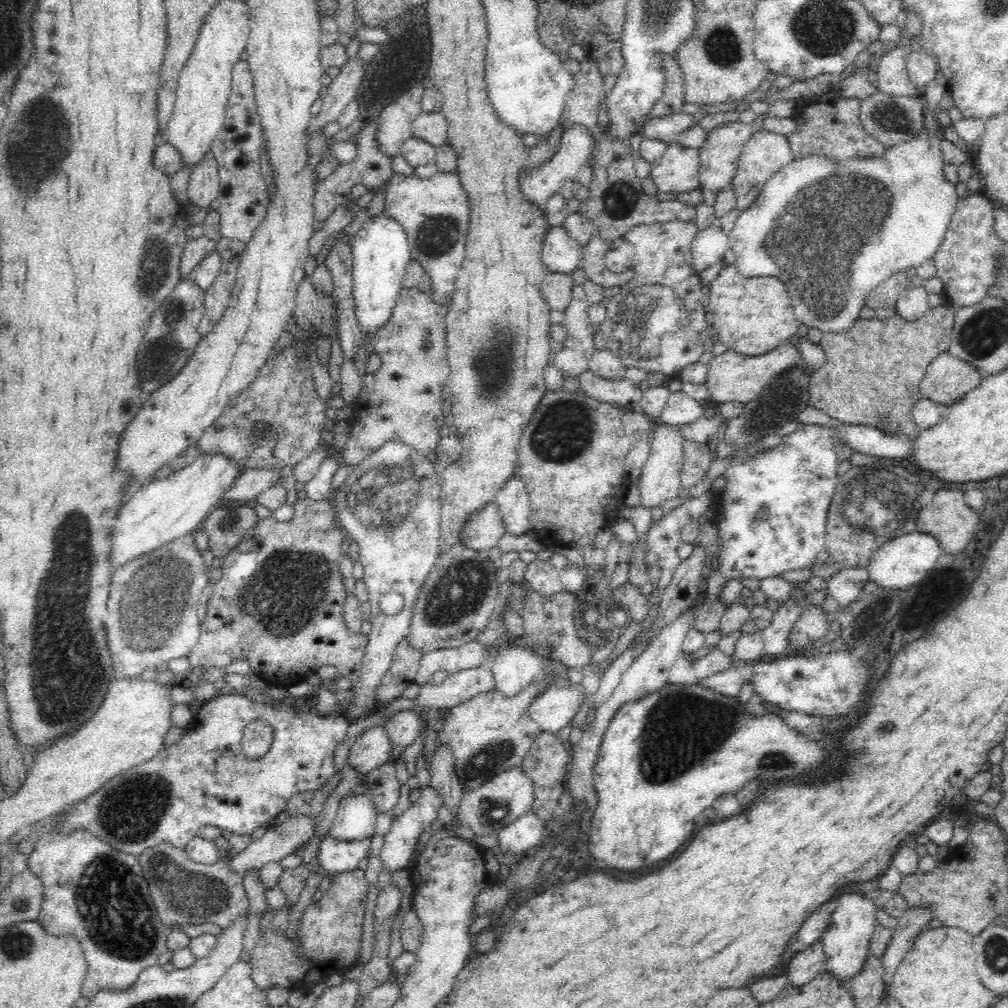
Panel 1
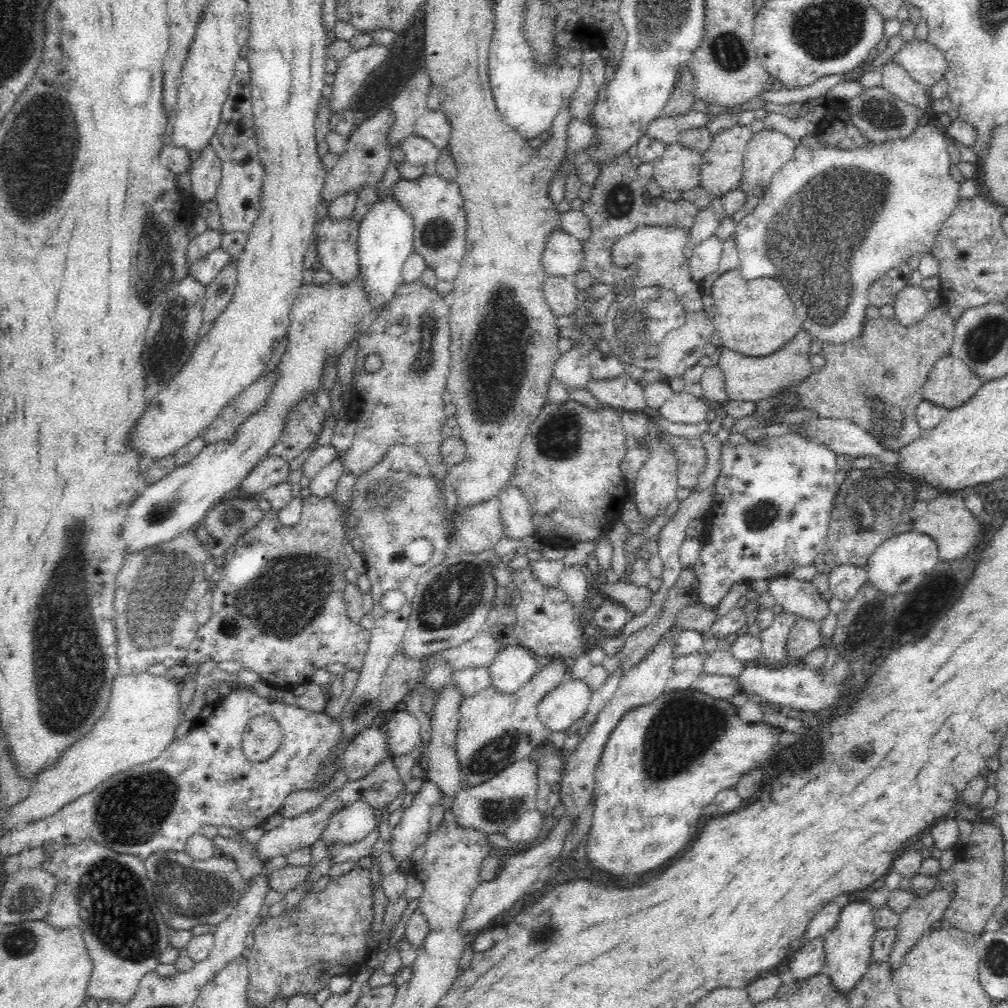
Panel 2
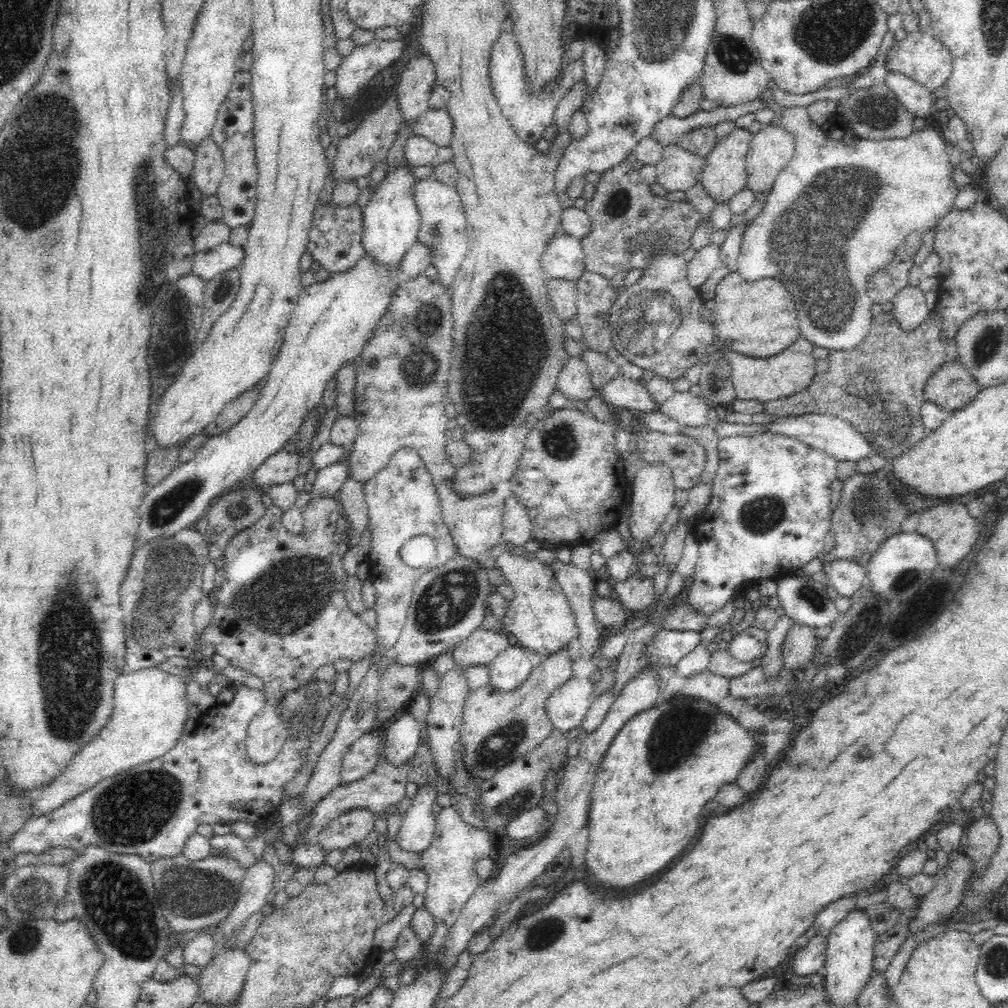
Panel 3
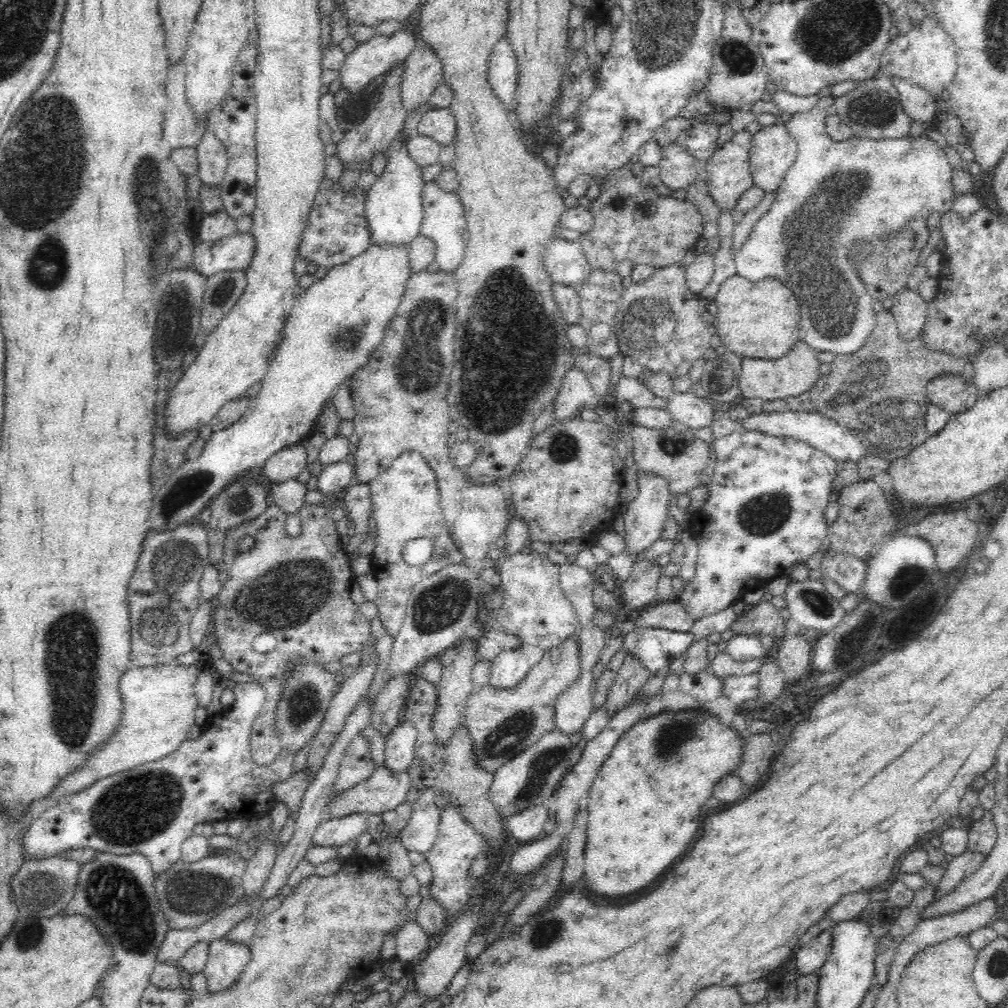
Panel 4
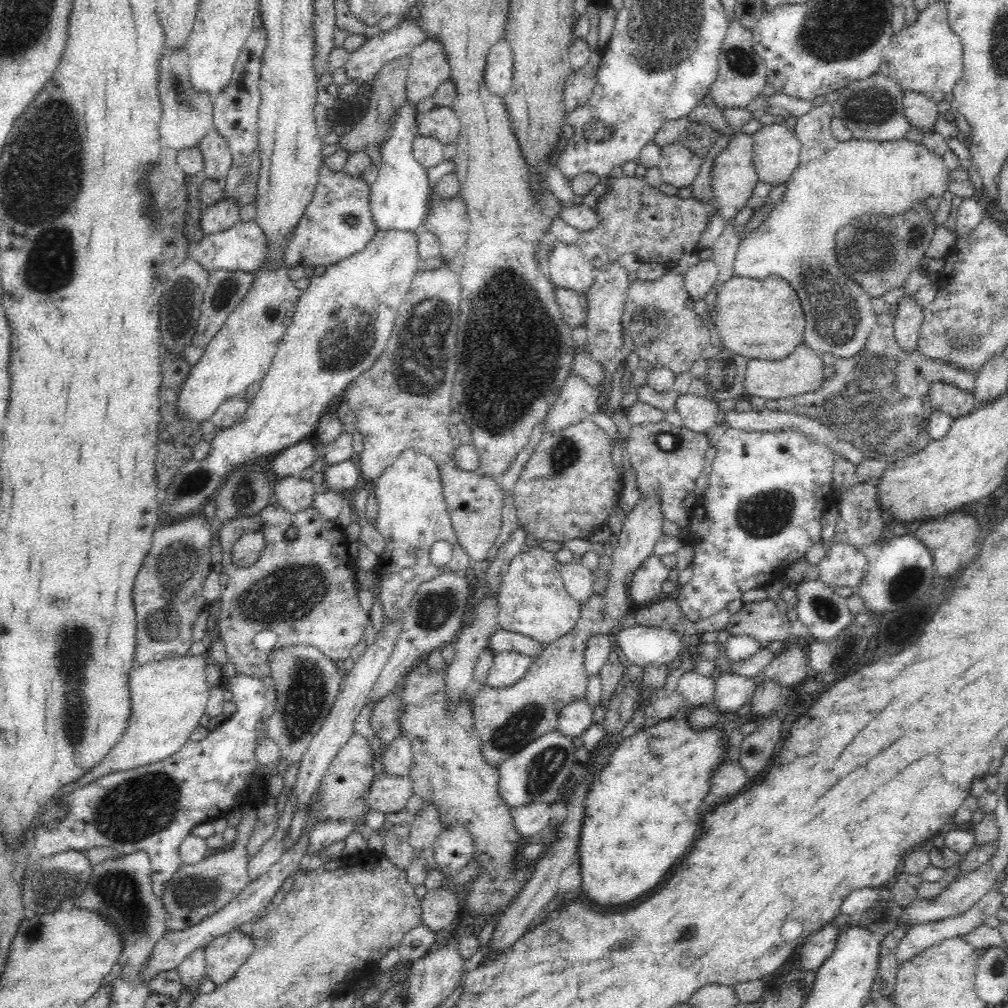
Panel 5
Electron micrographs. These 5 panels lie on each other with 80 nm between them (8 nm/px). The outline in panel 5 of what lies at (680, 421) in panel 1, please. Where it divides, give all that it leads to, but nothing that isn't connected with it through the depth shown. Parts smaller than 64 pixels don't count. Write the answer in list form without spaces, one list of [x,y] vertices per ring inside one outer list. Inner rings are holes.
[[[692,393],[680,394],[674,400],[673,409],[678,412],[682,426],[694,432],[702,433],[716,425],[718,402],[708,397],[698,397]]]

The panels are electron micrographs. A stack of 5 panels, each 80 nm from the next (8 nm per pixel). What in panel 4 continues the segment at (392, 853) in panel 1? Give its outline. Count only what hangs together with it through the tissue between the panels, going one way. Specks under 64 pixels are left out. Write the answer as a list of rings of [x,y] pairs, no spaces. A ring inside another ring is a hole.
[[[422,789],[419,796],[411,804],[411,813],[406,826],[400,830],[398,839],[409,851],[428,852],[438,834],[438,822],[440,822],[440,808],[436,806],[434,789]]]

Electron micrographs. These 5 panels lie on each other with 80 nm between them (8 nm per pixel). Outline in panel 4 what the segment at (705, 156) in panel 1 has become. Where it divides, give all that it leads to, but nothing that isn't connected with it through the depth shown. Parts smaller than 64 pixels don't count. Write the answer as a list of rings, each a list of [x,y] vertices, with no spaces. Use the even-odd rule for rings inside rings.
[[[746,130],[734,133],[726,144],[717,146],[714,154],[705,164],[703,180],[708,187],[708,193],[719,208],[733,210],[740,194],[746,192],[753,185],[749,170],[749,152],[752,146],[752,138],[753,134]]]

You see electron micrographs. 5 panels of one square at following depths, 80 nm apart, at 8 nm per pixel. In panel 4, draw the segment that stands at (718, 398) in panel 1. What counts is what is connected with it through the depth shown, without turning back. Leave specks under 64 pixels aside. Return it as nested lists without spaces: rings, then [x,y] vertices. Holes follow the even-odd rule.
[[[800,340],[792,348],[772,360],[740,356],[740,376],[738,387],[744,398],[760,398],[763,401],[780,400],[790,396],[798,396],[810,390],[820,377],[820,360],[816,357],[817,350]]]

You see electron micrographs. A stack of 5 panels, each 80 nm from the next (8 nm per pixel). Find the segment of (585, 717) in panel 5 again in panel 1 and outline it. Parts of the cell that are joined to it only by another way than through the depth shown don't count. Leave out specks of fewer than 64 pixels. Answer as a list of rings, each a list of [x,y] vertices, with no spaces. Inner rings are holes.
[[[569,685],[563,688],[550,686],[528,704],[526,713],[540,730],[556,733],[572,721],[582,700],[584,700],[582,685]]]

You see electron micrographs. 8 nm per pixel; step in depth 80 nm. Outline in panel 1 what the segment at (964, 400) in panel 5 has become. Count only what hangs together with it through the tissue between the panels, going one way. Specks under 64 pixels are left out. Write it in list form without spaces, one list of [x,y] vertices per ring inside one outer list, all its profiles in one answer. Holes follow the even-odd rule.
[[[944,351],[928,364],[918,388],[921,397],[948,405],[976,388],[982,379],[983,375],[975,366]]]

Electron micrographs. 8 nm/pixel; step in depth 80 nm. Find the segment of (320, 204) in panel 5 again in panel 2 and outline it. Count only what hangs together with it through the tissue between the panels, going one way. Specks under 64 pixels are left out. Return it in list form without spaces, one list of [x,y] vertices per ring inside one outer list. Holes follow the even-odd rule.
[[[321,214],[315,226],[318,260],[323,269],[342,285],[347,285],[358,275],[358,228],[358,222],[352,217],[332,221]]]

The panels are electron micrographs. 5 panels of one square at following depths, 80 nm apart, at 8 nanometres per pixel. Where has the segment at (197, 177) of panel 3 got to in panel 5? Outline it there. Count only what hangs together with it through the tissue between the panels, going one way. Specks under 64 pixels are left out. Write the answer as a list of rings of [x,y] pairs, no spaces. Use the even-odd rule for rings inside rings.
[[[213,128],[202,138],[197,147],[204,162],[204,169],[200,173],[201,180],[223,181],[232,165],[232,154],[228,148],[228,141]]]

